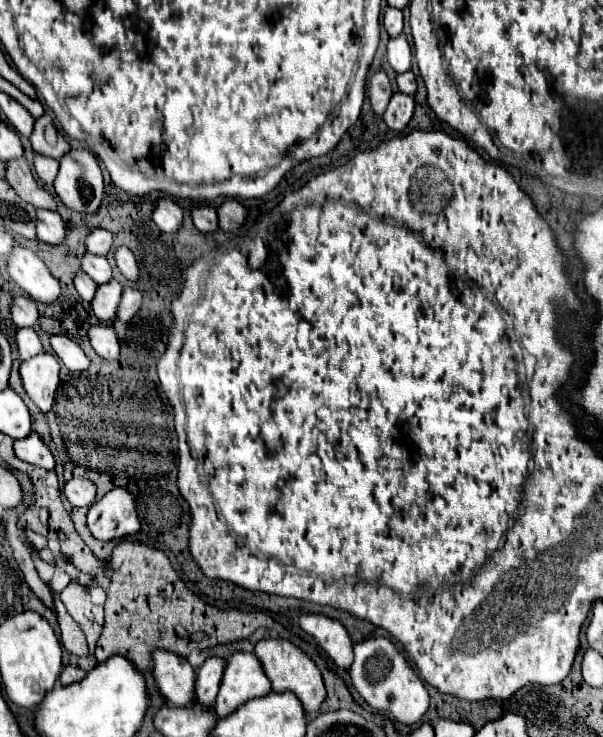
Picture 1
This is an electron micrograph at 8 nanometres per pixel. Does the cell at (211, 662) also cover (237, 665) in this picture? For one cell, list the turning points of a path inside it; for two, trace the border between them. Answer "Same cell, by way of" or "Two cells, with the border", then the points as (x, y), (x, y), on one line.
Two cells, with the border (213, 708), (217, 694), (219, 693), (220, 683), (222, 682), (222, 677), (224, 674), (224, 669), (226, 668), (227, 659)

